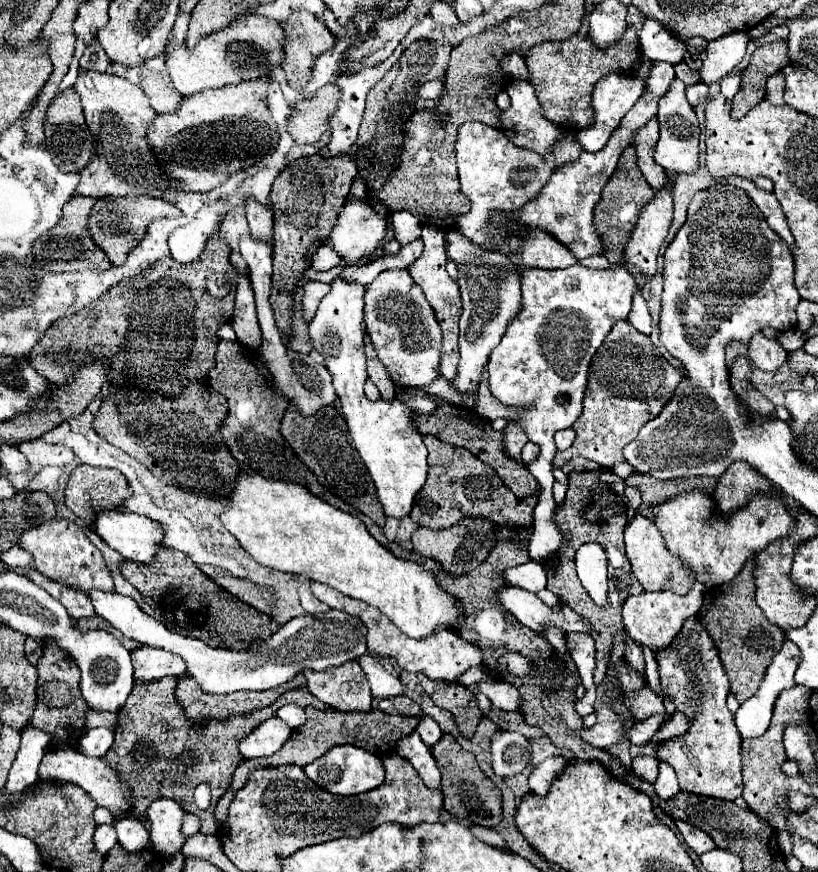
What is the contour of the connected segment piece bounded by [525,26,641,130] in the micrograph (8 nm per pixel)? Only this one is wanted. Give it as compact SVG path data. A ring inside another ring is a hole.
M629 26L623 38L607 50L597 50L587 36L575 34L571 36L571 40L563 44L553 42L537 44L525 56L525 64L529 68L529 84L533 84L533 90L537 92L543 116L547 120L553 120L553 124L557 124L559 128L581 130L593 122L591 92L595 82L609 72L631 74L631 62L637 56L641 56L639 38L635 28Z

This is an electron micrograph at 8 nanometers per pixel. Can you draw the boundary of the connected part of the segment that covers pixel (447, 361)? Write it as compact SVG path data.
M423 226L421 238L425 242L425 250L423 254L411 264L409 274L411 278L423 288L429 304L435 310L435 316L439 320L439 326L443 330L443 354L441 354L441 374L447 380L453 380L453 376L457 376L457 364L459 364L459 348L457 348L457 340L459 340L459 318L463 312L461 306L461 294L459 294L459 286L457 282L445 272L445 266L441 264L441 256L445 256L445 232L439 230L437 226Z

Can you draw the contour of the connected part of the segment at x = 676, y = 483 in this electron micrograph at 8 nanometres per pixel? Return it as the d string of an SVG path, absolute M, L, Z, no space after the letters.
M633 474L627 478L627 484L631 486L639 486L641 488L641 508L639 512L647 518L651 518L649 506L653 504L661 504L665 500L669 500L671 496L683 492L683 490L691 490L691 488L703 488L705 492L713 494L715 492L715 478L709 476L691 476L691 478L673 478L673 480L657 480L653 476L641 476L641 474Z

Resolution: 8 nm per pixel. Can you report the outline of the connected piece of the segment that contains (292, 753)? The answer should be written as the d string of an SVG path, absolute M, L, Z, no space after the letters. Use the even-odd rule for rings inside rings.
M305 708L305 714L307 714L307 722L291 732L289 740L281 746L279 752L265 756L265 758L251 758L251 760L241 762L241 766L233 774L233 782L231 782L233 790L239 790L245 784L245 780L249 780L251 772L257 768L273 768L273 766L281 766L281 764L297 764L303 768L309 762L313 762L315 758L323 756L335 744L353 744L353 746L369 750L375 756L387 756L395 750L397 740L411 734L417 728L419 720L423 718L423 716L395 716L395 714L385 714L379 710L337 712L337 710Z

